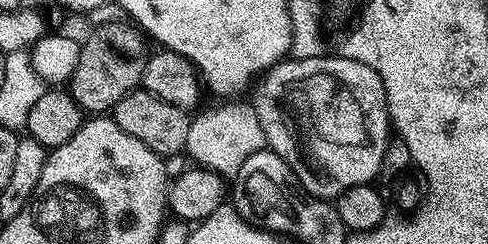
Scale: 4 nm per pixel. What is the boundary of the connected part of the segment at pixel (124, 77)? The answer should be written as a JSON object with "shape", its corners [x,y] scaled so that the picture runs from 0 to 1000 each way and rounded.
{"shape":[[[258,82],[221,90],[182,119],[184,152],[166,168],[164,254],[143,307],[139,373],[152,414],[184,467],[217,467],[246,402],[277,373],[293,340],[303,164],[273,94]]]}

